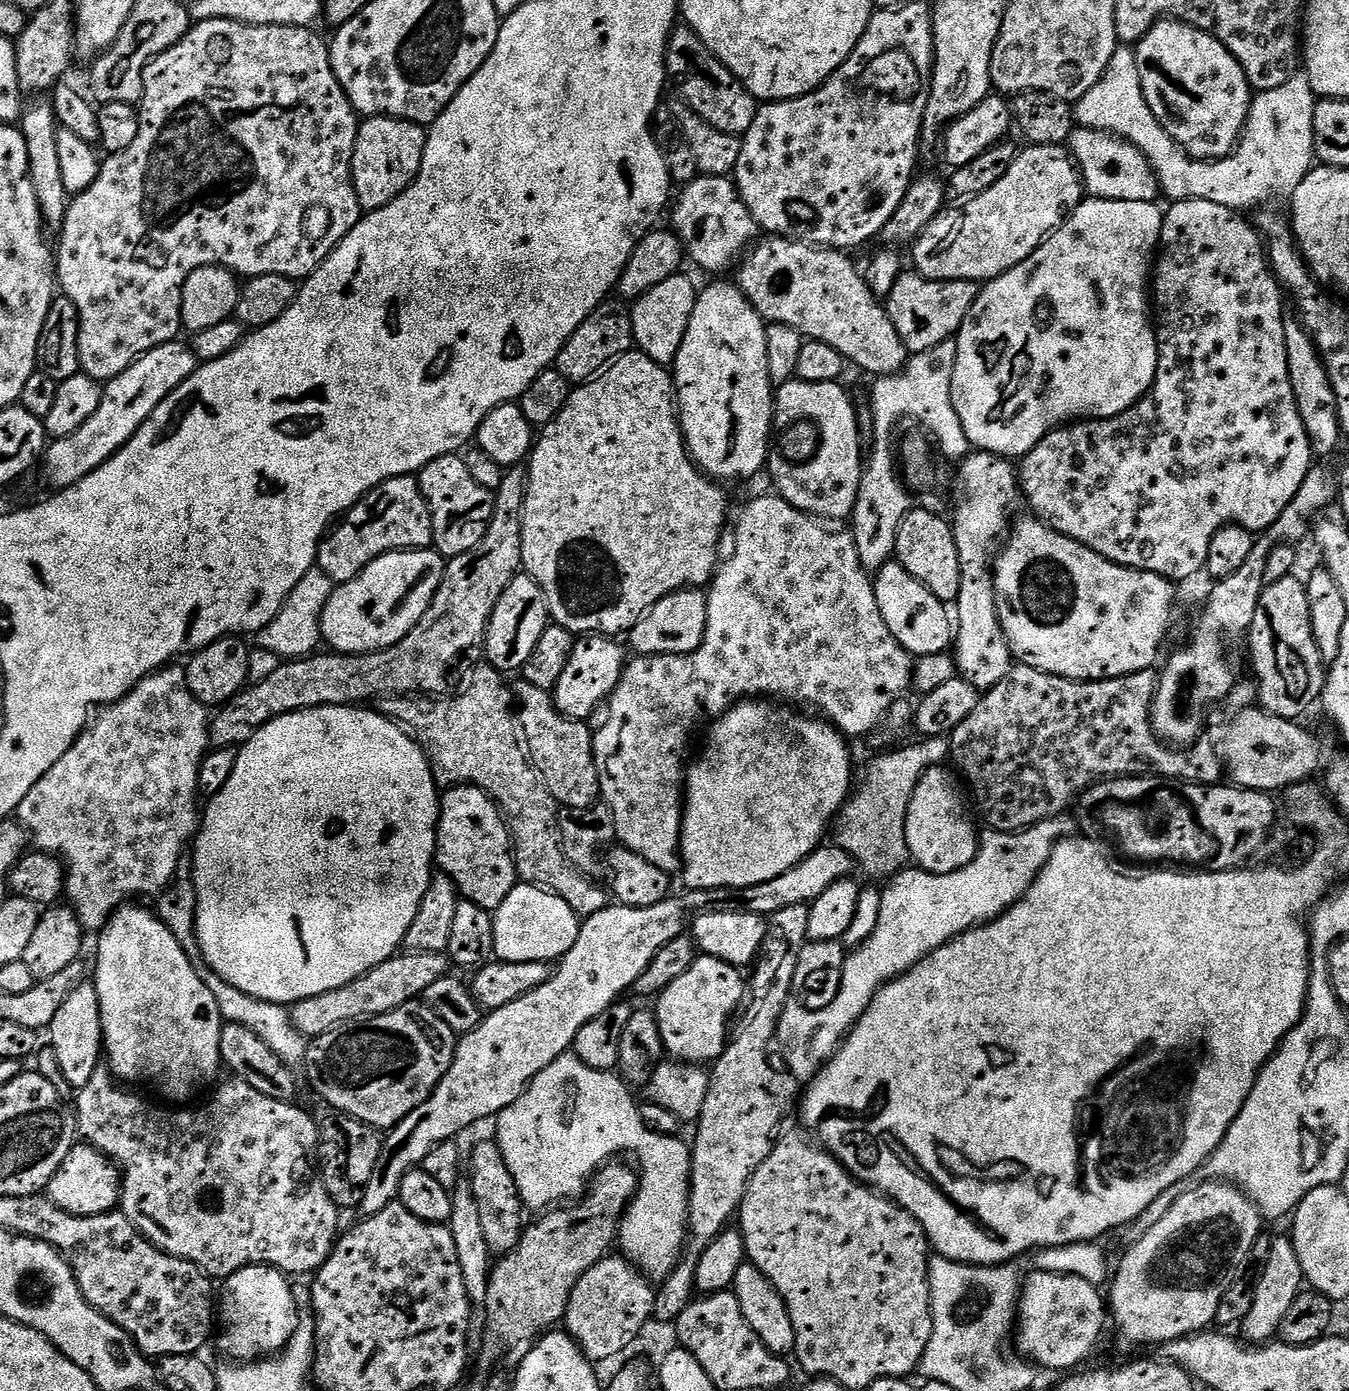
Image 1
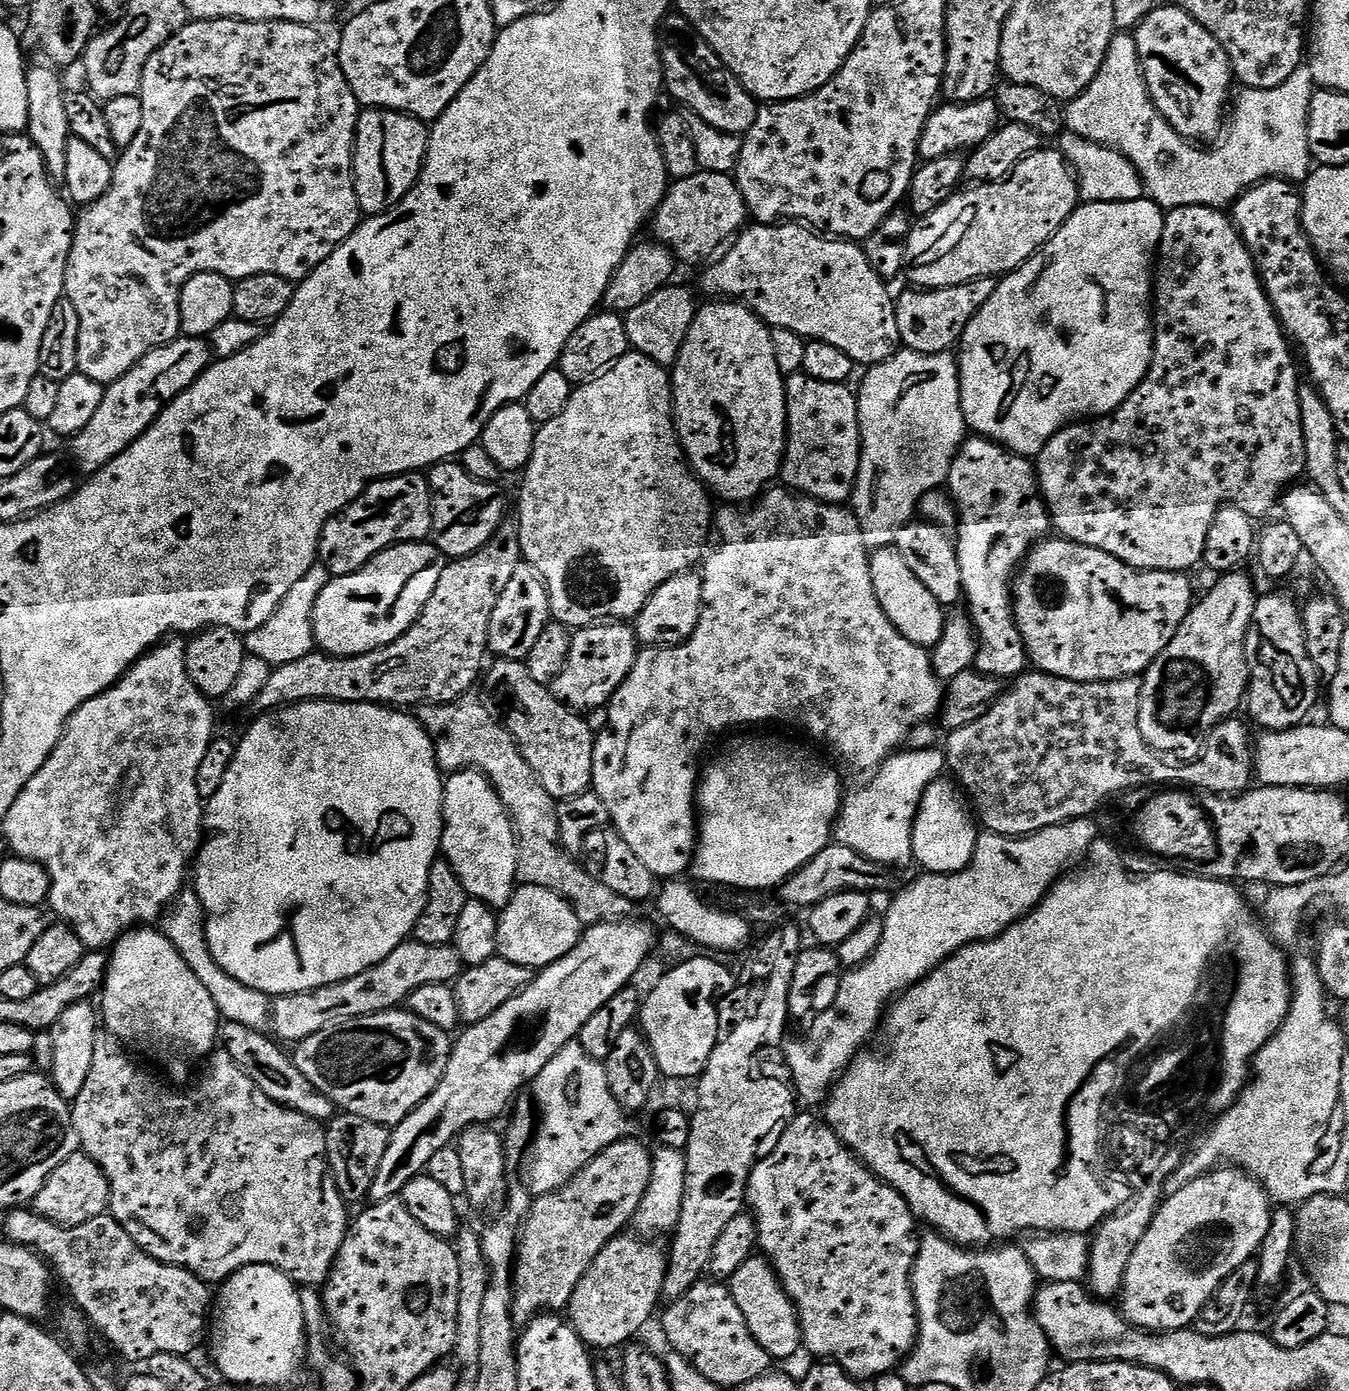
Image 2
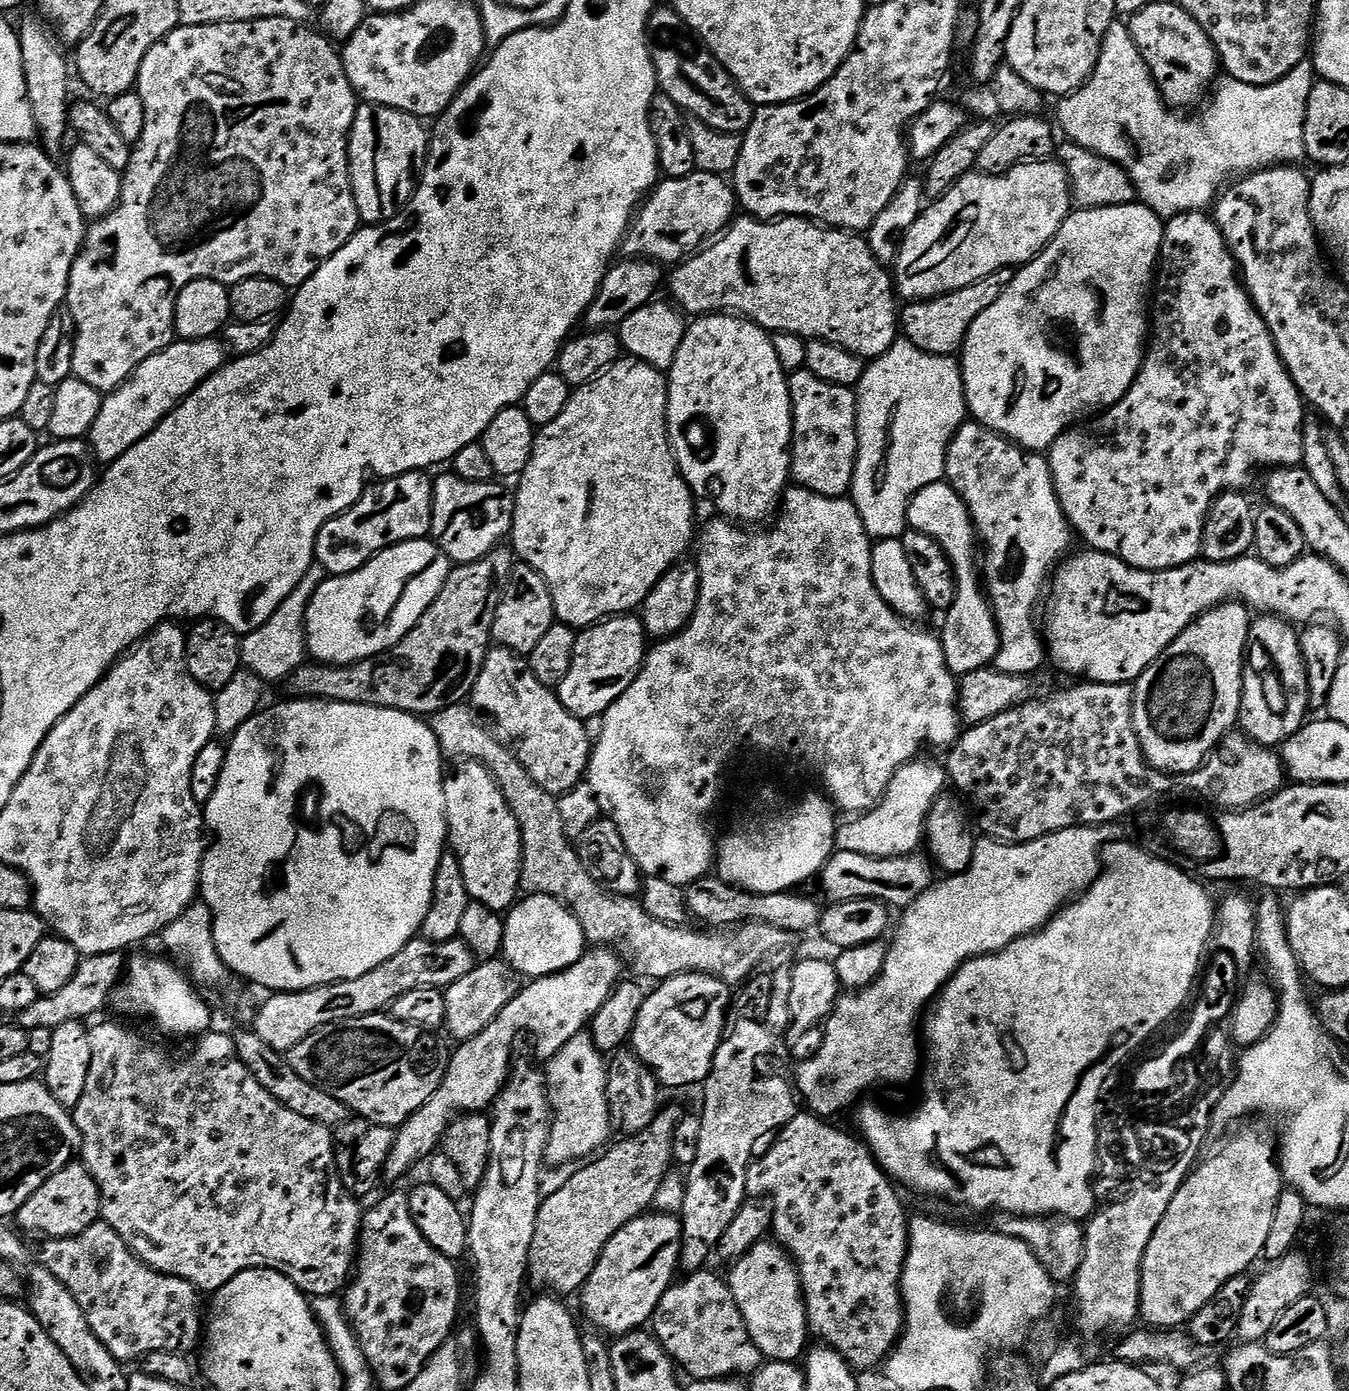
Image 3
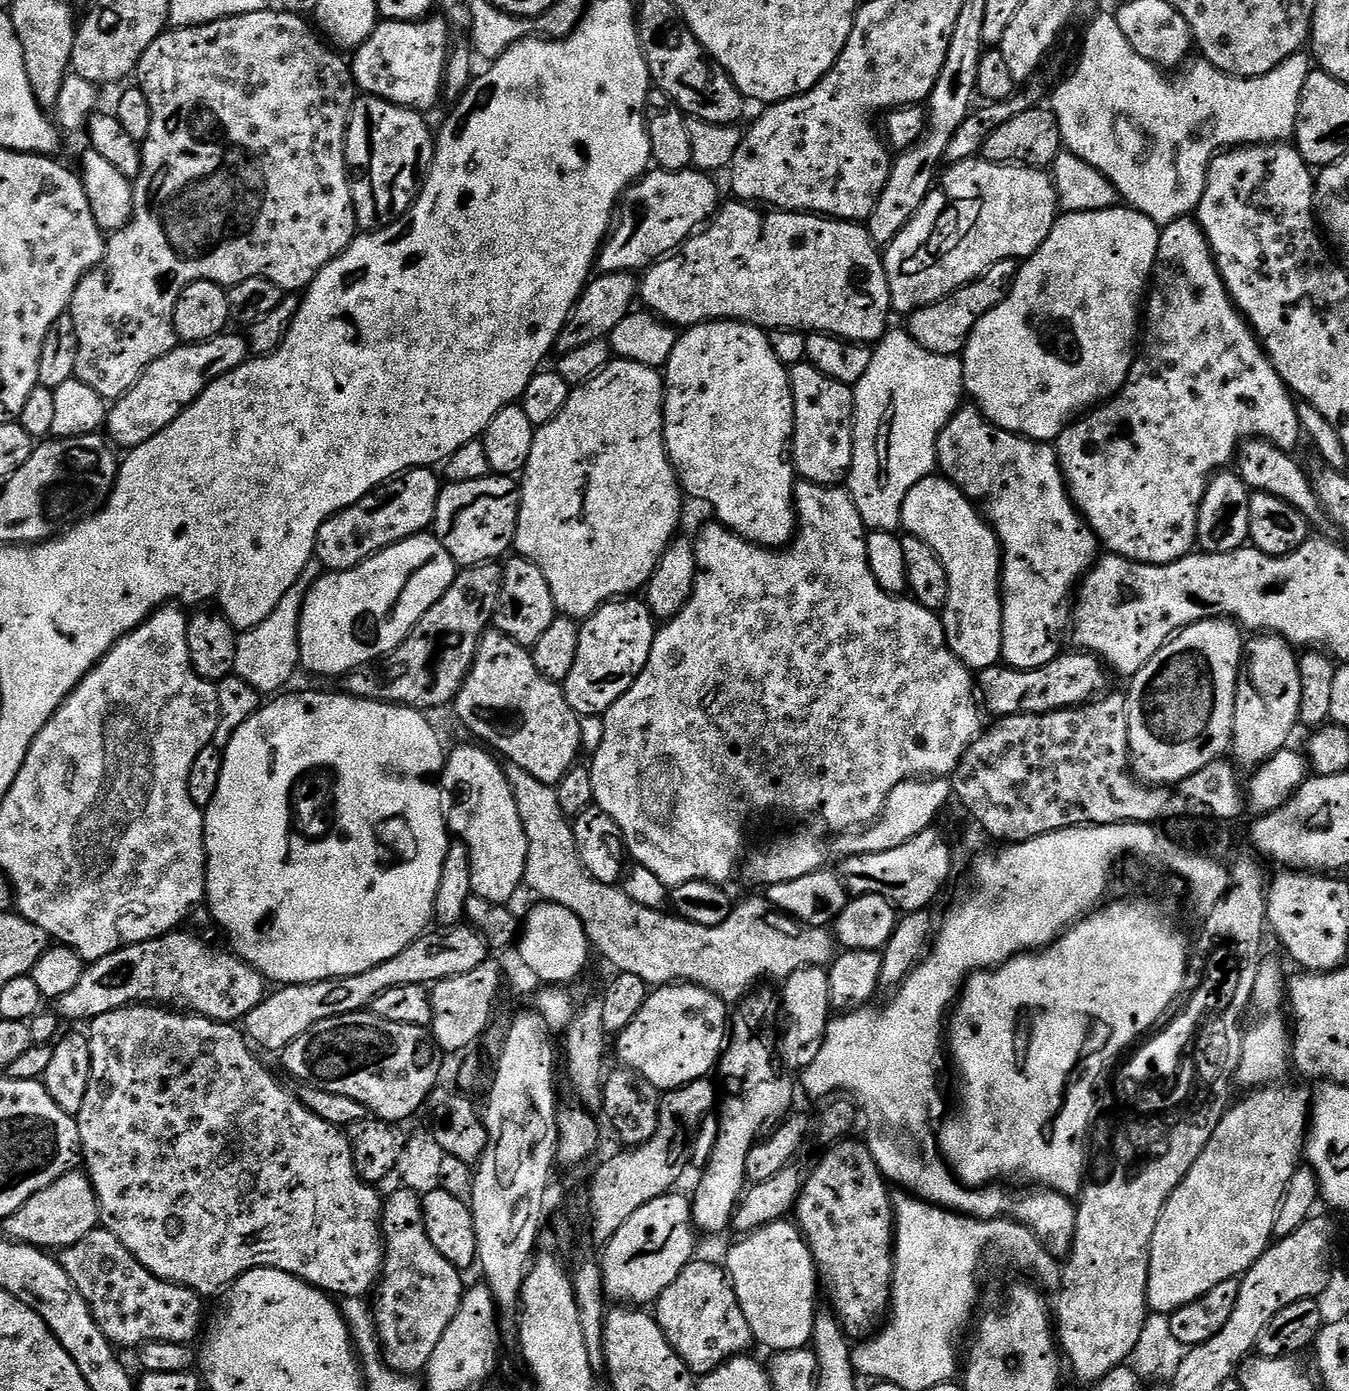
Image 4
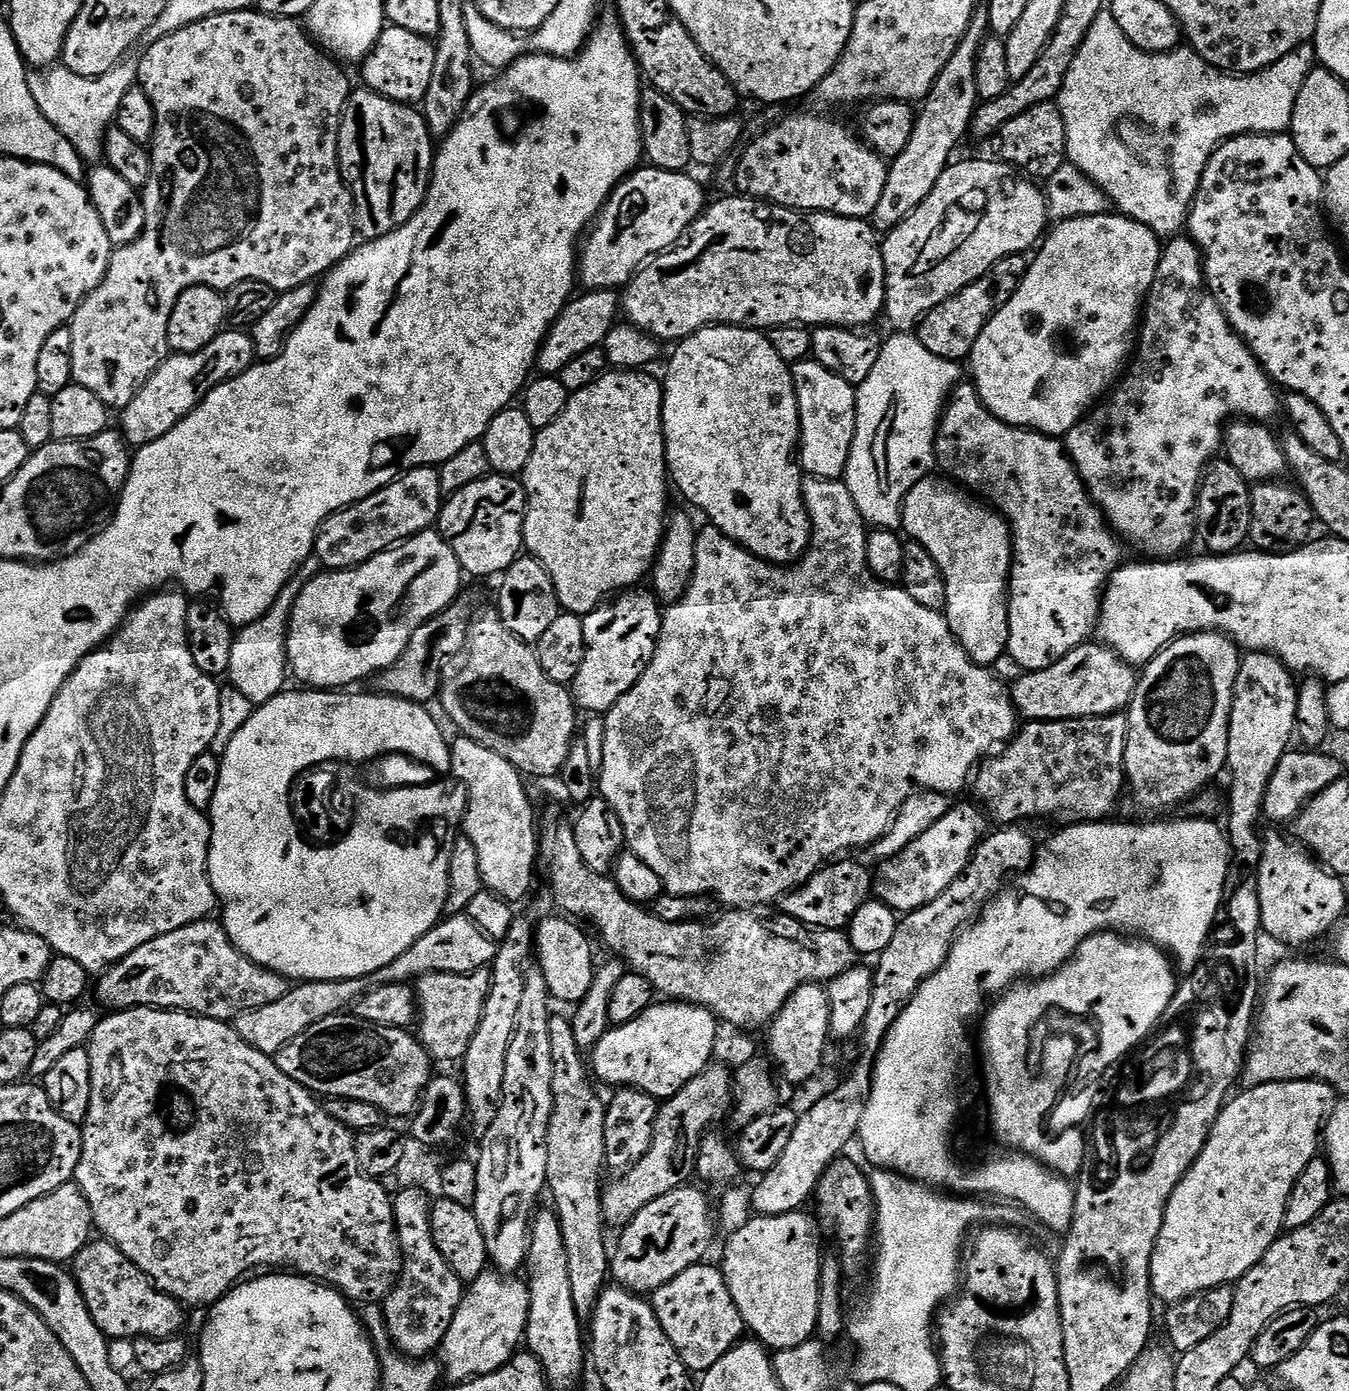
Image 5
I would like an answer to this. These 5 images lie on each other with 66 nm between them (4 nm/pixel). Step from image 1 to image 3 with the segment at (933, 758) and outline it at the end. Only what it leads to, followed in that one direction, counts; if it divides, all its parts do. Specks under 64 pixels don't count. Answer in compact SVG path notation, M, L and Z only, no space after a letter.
M915 760L909 764L904 764L895 772L891 779L890 786L884 792L883 798L875 808L869 812L857 815L849 824L841 823L836 829L836 846L841 852L853 852L854 854L866 854L874 858L894 858L895 856L911 856L921 847L922 841L926 836L928 827L928 815L933 804L939 796L945 795L948 784L947 769L940 763L922 762Z

